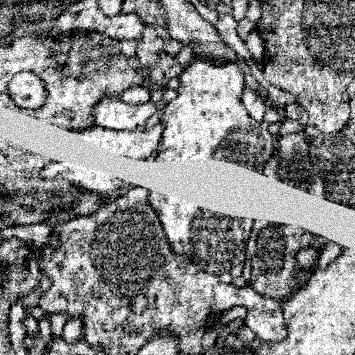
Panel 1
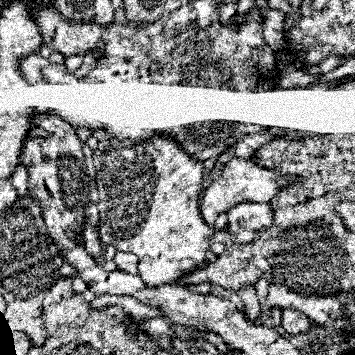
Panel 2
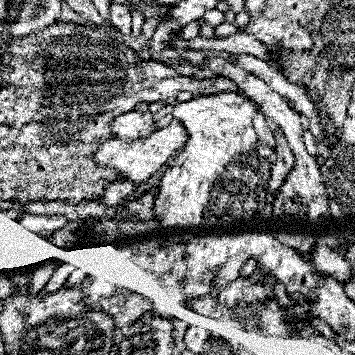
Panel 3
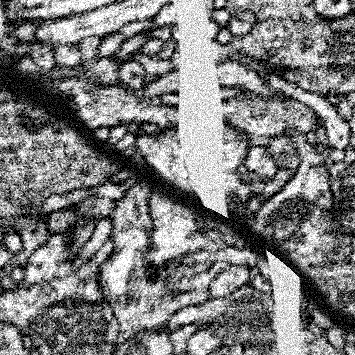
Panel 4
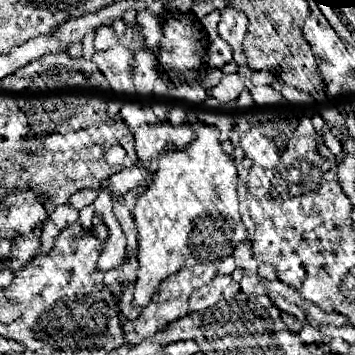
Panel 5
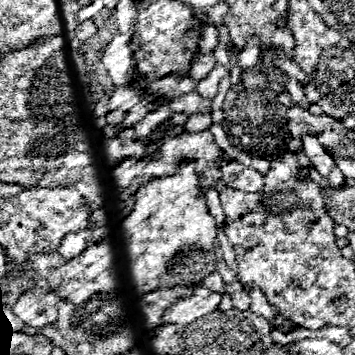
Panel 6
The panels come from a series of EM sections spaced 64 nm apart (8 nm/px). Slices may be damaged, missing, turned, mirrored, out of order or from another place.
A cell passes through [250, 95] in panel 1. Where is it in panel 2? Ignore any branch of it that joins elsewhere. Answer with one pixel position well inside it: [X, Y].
[126, 262]

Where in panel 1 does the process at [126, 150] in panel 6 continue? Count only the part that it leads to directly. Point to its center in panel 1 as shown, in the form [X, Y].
[112, 114]

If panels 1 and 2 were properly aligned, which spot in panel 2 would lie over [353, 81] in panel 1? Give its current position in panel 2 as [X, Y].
[42, 344]

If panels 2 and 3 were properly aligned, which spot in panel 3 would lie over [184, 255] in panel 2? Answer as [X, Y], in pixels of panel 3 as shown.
[208, 102]

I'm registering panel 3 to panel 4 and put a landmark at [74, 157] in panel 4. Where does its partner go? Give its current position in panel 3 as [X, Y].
[88, 173]

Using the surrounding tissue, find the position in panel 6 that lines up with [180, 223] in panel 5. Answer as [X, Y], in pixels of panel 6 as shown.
[155, 245]

